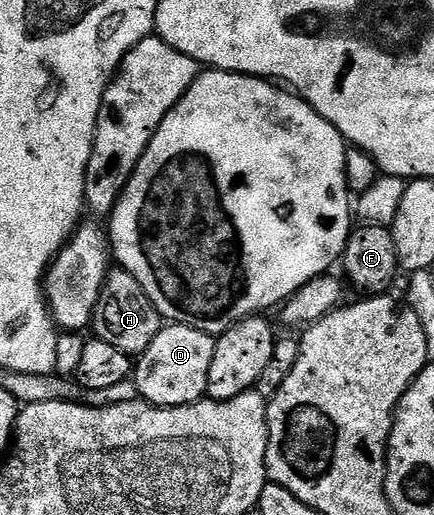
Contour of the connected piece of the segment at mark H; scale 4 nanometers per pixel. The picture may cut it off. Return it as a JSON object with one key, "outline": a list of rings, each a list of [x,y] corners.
{"outline":[[[122,269],[108,270],[107,280],[95,310],[94,338],[109,341],[109,345],[121,349],[121,353],[138,357],[142,355],[145,349],[149,349],[153,337],[157,337],[157,333],[164,325],[163,316],[159,314],[153,301],[149,301],[145,289],[141,289],[141,285],[137,281],[137,277],[133,277],[133,273]]]}

